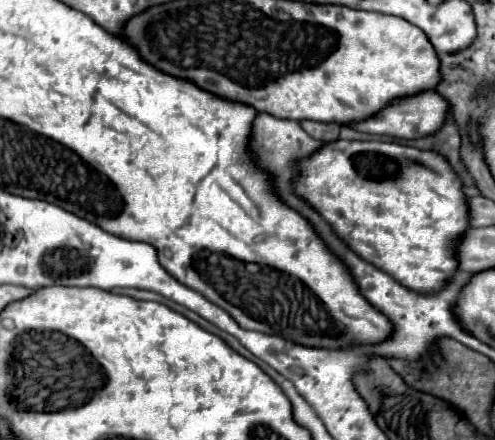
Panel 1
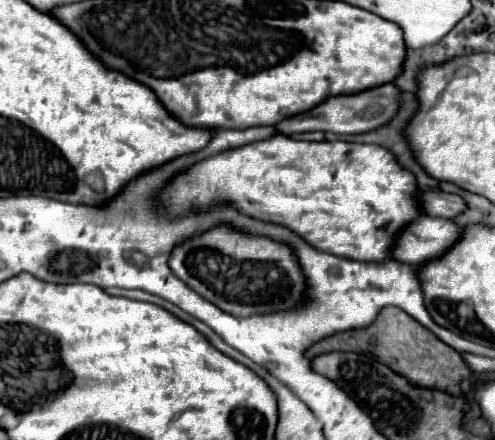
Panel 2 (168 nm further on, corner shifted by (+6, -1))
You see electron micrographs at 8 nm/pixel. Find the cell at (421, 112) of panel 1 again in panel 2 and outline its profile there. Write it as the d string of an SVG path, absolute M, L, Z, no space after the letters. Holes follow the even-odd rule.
M393 83L377 85L371 89L359 91L355 95L337 95L331 99L325 99L323 103L319 103L317 107L301 113L301 115L283 119L281 123L275 125L275 131L281 135L293 135L293 133L303 133L303 131L333 131L339 135L367 133L367 131L381 127L397 113L397 97L399 97L399 89Z

